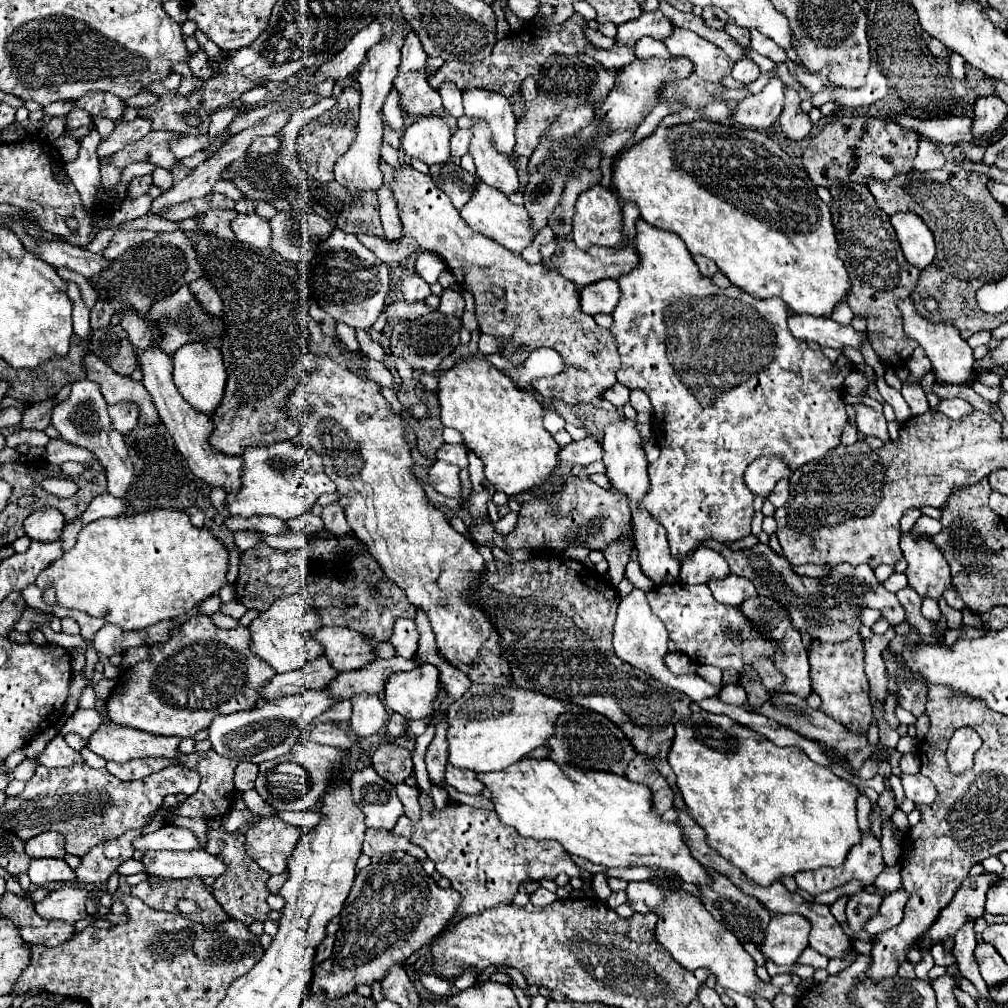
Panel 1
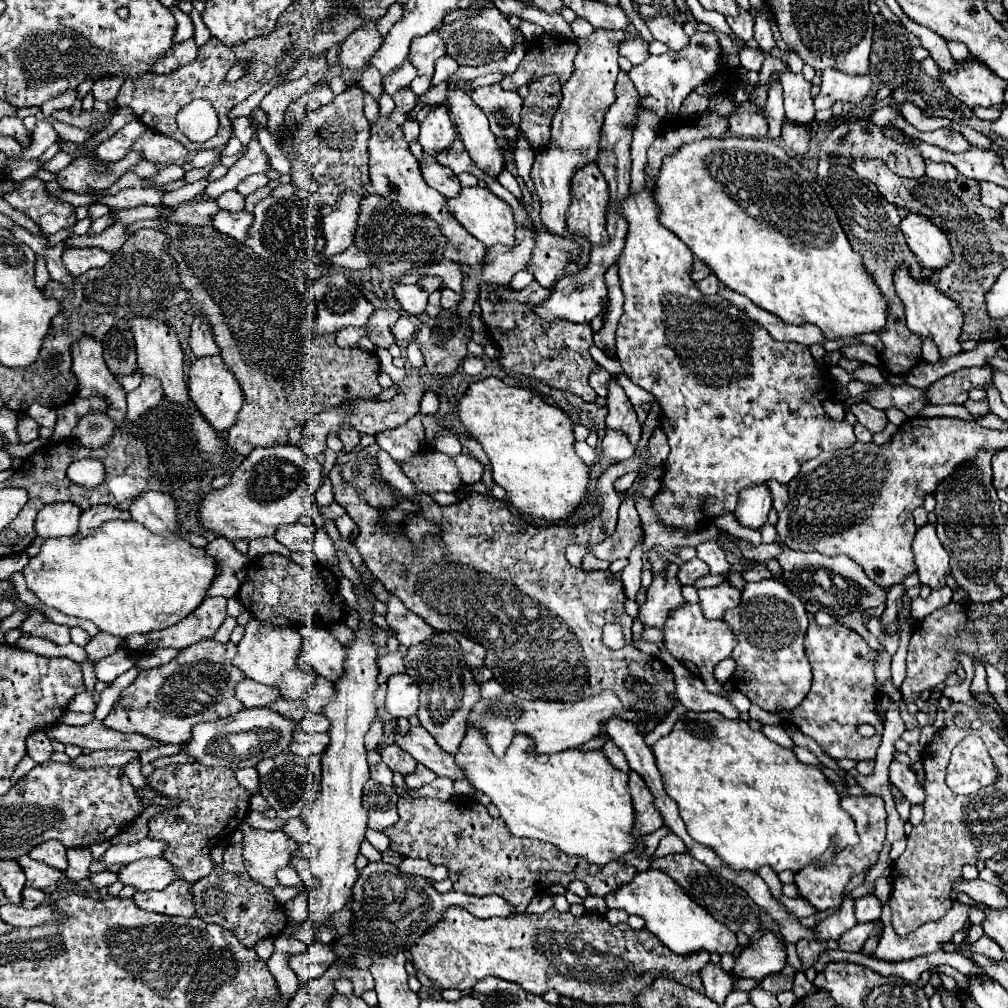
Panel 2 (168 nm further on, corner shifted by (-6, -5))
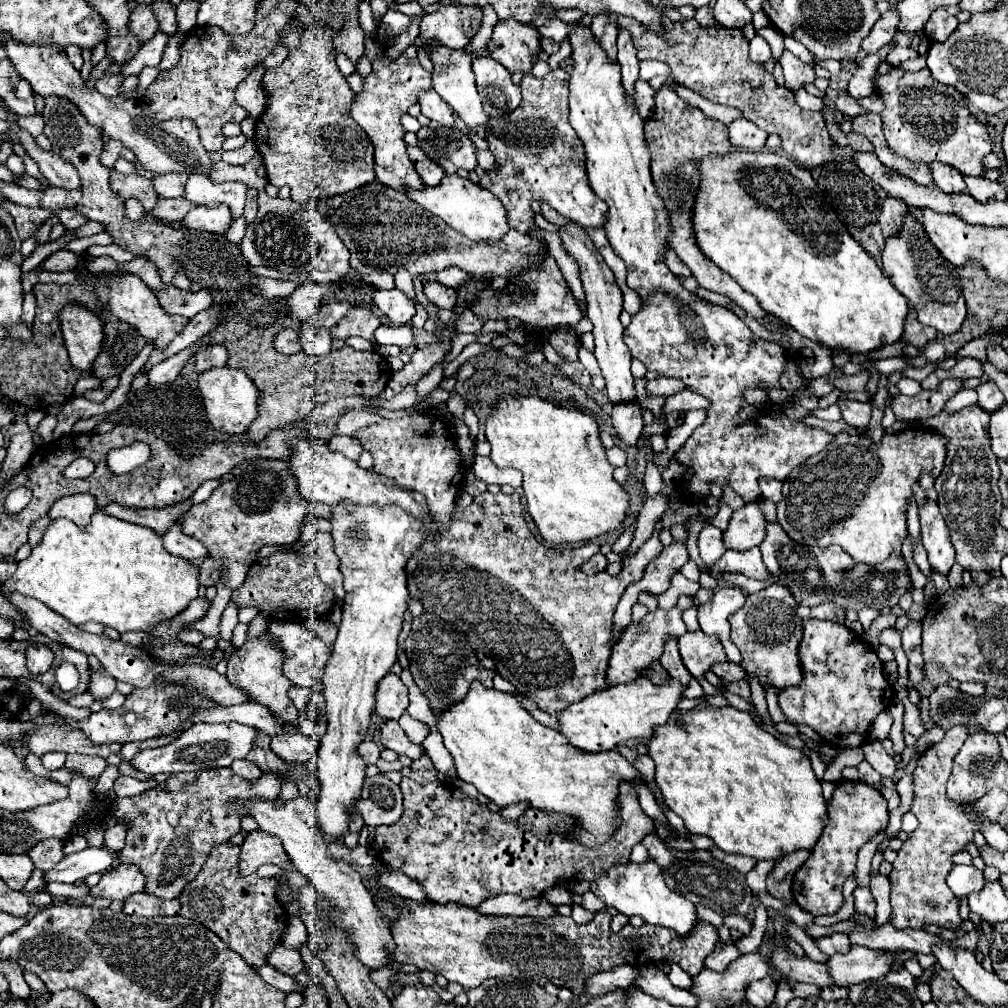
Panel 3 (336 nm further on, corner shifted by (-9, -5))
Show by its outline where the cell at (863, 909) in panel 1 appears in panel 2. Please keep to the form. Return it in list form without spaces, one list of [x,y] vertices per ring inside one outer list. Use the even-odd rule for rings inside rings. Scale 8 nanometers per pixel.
[[[867,894],[863,898],[855,900],[855,916],[857,922],[873,922],[881,916],[881,902],[875,894]]]

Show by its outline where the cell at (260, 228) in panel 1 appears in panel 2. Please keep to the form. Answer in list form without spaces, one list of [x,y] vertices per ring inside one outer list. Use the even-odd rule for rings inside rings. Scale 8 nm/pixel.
[[[219,210],[217,214],[211,216],[211,226],[215,230],[219,230],[221,234],[233,236],[235,240],[245,240],[247,236],[247,228],[249,224],[253,224],[253,216],[243,212],[229,212],[229,210]]]

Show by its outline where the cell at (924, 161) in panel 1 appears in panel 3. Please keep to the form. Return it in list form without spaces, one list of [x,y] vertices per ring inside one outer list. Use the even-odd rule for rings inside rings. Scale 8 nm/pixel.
[[[932,162],[930,168],[932,168],[934,184],[942,192],[962,192],[964,190],[964,176],[960,176],[960,172],[956,172],[956,168],[952,168],[950,164]]]

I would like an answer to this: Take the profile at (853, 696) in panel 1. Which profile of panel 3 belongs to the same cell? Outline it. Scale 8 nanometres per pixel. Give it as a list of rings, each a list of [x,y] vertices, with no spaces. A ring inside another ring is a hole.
[[[804,620],[804,636],[800,642],[800,662],[802,662],[802,670],[804,670],[804,680],[798,686],[786,688],[778,694],[778,704],[780,710],[786,716],[786,722],[800,726],[800,724],[808,724],[814,732],[818,732],[818,736],[834,746],[834,748],[858,748],[866,742],[868,738],[868,730],[872,726],[872,722],[876,720],[876,716],[886,710],[890,706],[890,700],[894,696],[892,686],[888,684],[888,680],[884,678],[882,672],[882,662],[876,656],[876,652],[872,650],[872,646],[868,646],[856,632],[848,630],[846,626],[828,622],[828,620]]]

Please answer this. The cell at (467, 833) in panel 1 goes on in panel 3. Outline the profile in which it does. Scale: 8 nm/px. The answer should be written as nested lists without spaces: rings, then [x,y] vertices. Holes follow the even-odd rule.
[[[428,756],[412,762],[412,774],[402,778],[400,788],[404,794],[404,814],[396,826],[376,828],[372,852],[390,868],[402,870],[422,882],[426,896],[434,902],[456,902],[476,908],[498,894],[536,898],[546,888],[564,880],[592,882],[606,868],[628,864],[632,848],[642,842],[646,832],[656,832],[654,820],[638,804],[632,780],[620,784],[622,826],[598,848],[586,848],[564,838],[564,832],[572,828],[568,816],[528,808],[518,820],[510,822],[476,798],[452,786],[440,786],[436,768]]]

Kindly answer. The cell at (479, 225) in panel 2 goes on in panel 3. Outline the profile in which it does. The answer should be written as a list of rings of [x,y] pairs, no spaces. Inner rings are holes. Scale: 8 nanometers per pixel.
[[[458,174],[444,176],[436,188],[426,186],[424,190],[406,190],[406,194],[470,240],[500,240],[510,230],[502,202],[486,188],[480,188],[480,184],[472,184],[468,178],[460,178]]]

